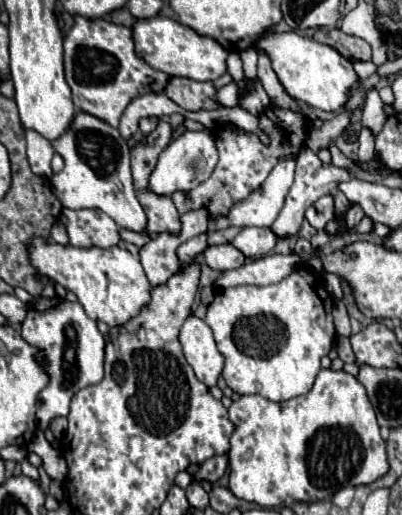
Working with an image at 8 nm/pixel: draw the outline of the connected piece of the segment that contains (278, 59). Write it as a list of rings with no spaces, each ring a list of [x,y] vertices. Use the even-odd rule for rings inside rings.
[[[295,31],[289,33],[267,33],[255,45],[265,49],[271,57],[273,69],[285,87],[285,91],[315,109],[321,111],[339,111],[349,101],[349,91],[359,83],[359,77],[353,69],[353,61],[345,61],[339,51],[329,45],[321,45],[309,37],[301,37]]]

